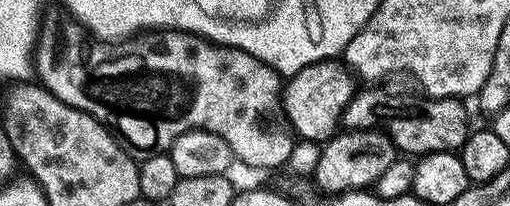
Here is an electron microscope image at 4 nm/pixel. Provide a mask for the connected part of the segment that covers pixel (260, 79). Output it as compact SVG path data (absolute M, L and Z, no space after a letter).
M83 25L72 26L48 26L39 31L34 45L34 74L41 78L37 79L44 89L58 96L58 100L94 115L108 127L116 143L137 163L145 162L155 154L169 153L174 140L178 140L182 132L191 130L205 130L222 136L237 163L272 170L289 161L297 139L284 112L281 75L262 60L250 56L250 52L220 46L195 32L163 28L153 28L123 40L91 42Z

